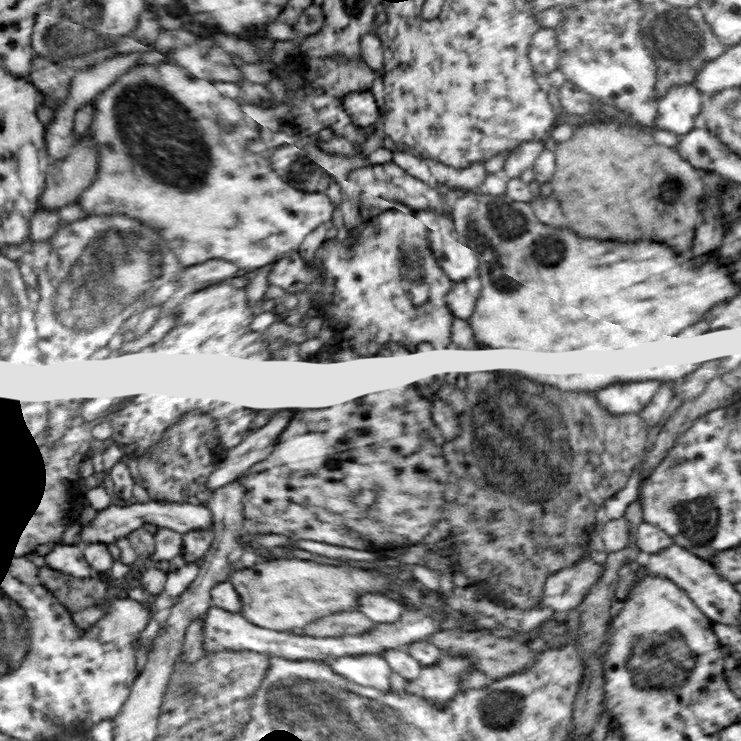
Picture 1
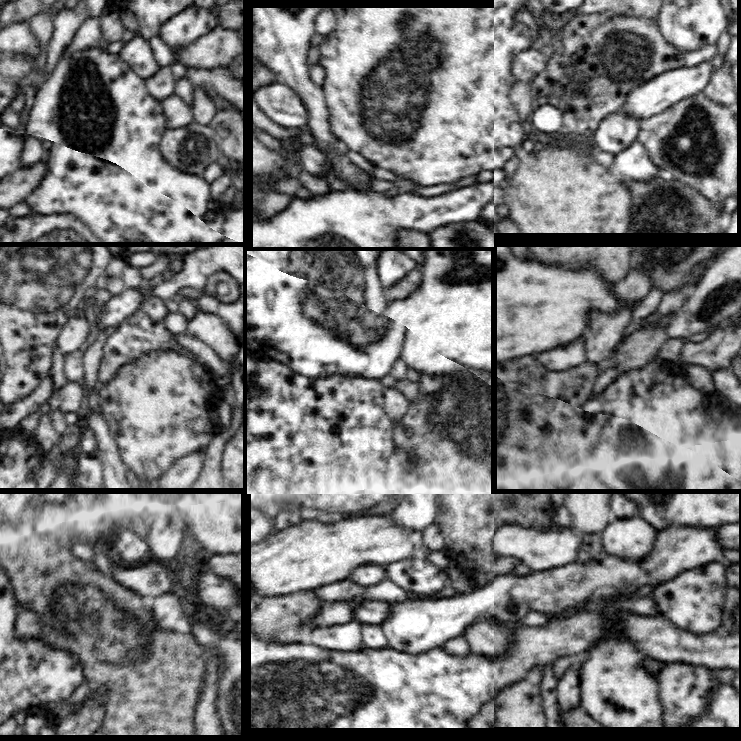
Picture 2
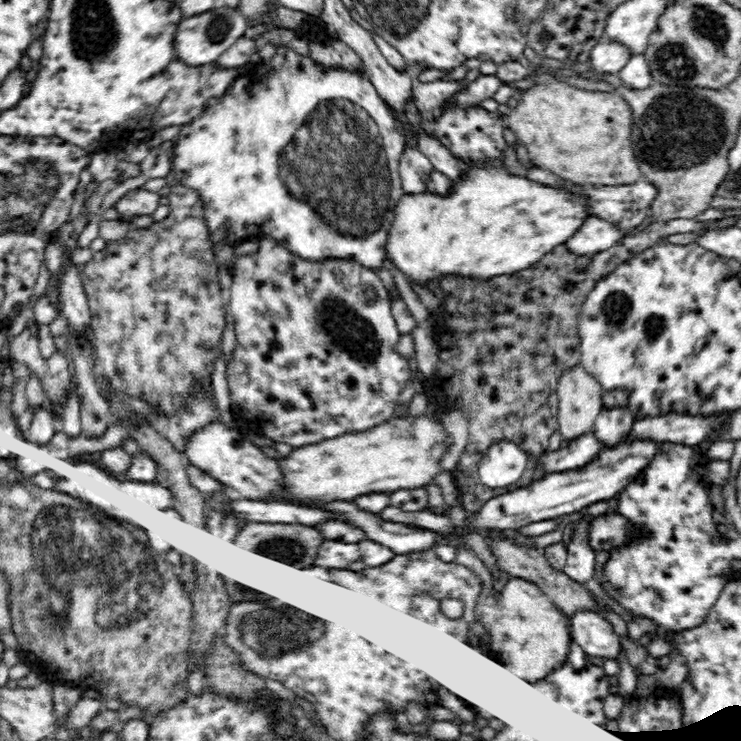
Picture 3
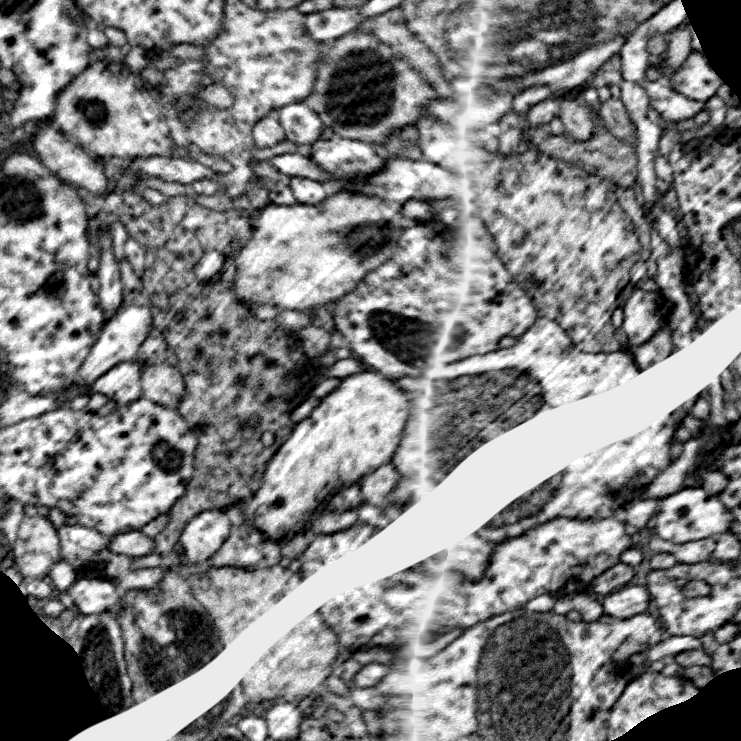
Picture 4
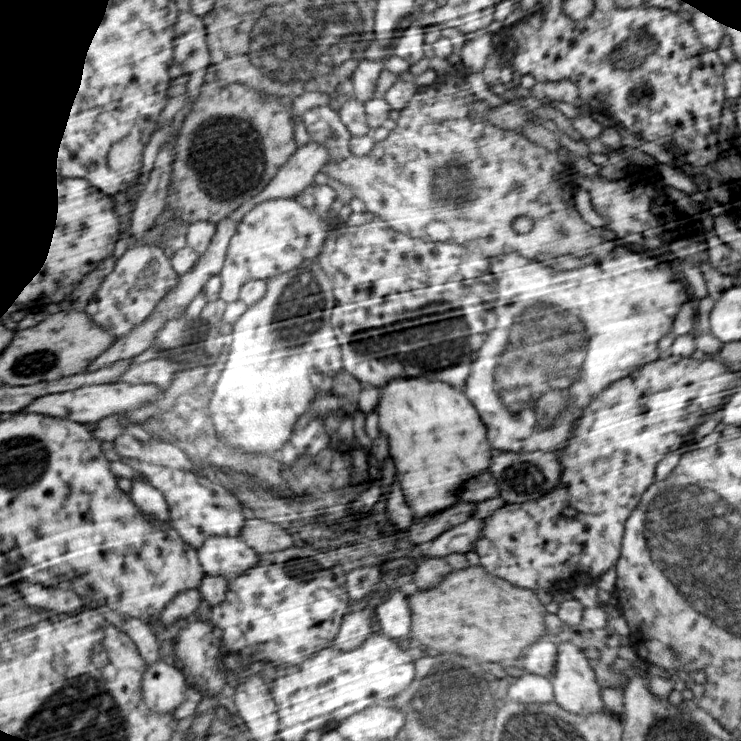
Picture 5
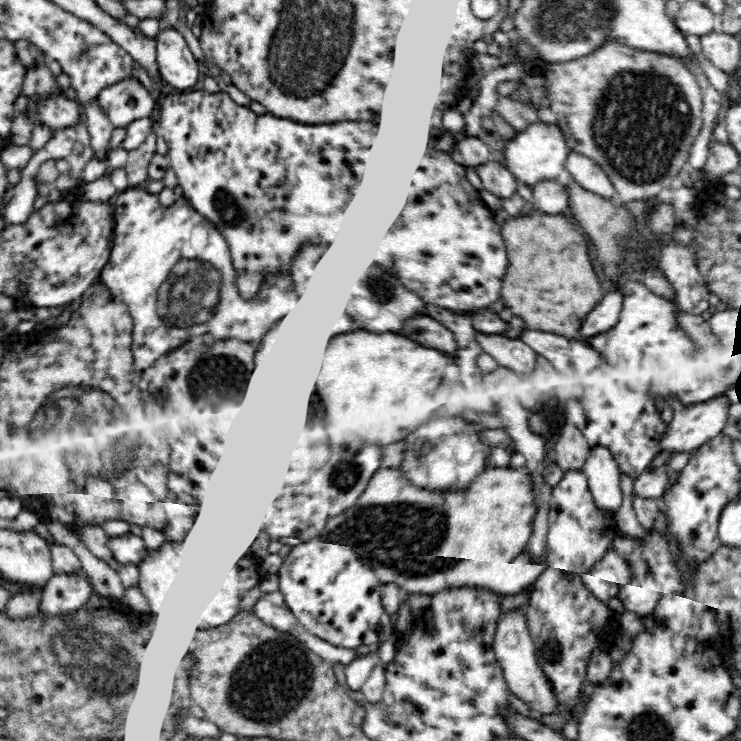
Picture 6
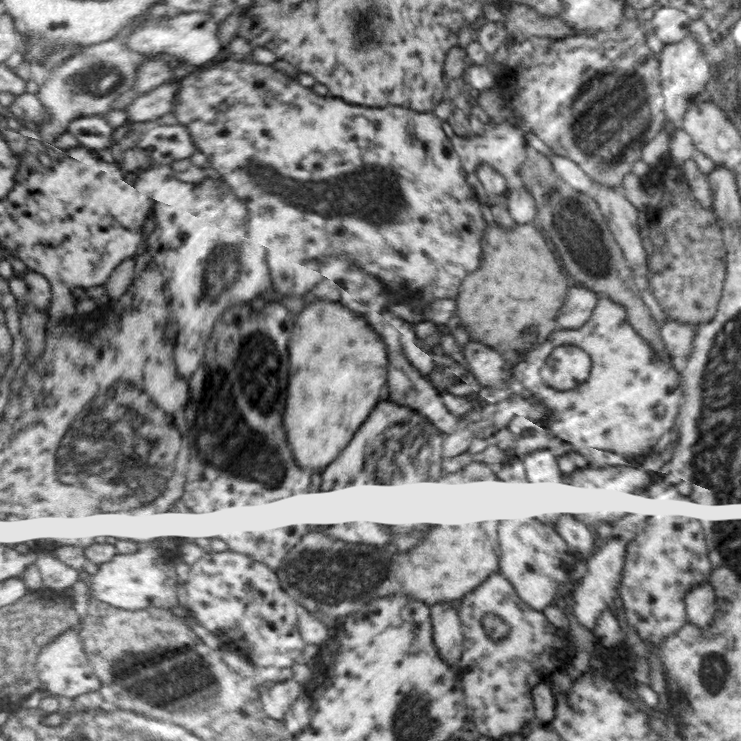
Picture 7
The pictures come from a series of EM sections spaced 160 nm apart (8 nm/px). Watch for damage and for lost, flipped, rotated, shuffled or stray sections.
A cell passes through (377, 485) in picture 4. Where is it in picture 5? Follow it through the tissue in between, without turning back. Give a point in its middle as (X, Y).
(482, 487)

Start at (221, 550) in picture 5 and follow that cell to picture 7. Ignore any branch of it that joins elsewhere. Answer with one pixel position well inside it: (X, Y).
(542, 473)

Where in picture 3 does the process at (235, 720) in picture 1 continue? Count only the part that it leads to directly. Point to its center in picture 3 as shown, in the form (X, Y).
(128, 629)

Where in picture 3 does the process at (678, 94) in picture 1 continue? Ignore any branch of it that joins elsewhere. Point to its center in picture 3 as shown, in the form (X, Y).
(611, 57)

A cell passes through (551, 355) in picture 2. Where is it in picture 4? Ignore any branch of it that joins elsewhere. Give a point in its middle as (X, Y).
(203, 534)

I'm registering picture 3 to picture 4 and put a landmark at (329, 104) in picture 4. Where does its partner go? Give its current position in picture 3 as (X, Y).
(304, 559)

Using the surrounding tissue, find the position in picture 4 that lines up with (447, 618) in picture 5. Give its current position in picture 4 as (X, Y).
(231, 591)

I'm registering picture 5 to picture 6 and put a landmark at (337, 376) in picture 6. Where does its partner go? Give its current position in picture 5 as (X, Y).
(456, 401)

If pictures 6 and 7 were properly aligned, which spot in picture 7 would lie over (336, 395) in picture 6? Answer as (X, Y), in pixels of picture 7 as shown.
(311, 372)

